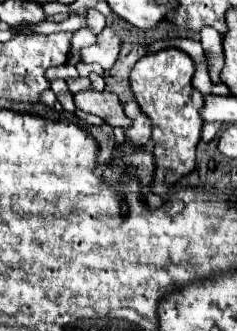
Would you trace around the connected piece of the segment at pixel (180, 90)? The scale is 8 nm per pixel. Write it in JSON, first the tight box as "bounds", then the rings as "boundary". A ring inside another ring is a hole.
{"bounds":[131,47,205,183],"boundary":[[[167,47],[141,57],[131,69],[131,93],[141,111],[151,119],[151,141],[155,143],[155,167],[157,177],[169,183],[177,183],[183,175],[195,169],[195,147],[201,139],[201,107],[205,97],[193,89],[191,77],[195,63],[185,51]]]}

